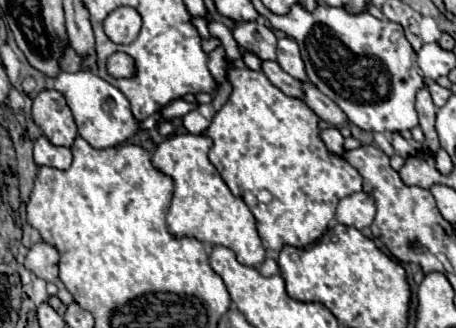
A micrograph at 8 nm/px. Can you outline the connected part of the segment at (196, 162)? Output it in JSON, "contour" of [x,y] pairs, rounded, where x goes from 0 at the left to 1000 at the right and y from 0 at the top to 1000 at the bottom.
{"contour":[[[395,409],[368,415],[338,463],[333,500],[360,530],[382,543],[382,598],[368,640],[368,701],[382,720],[421,720],[465,750],[504,756],[526,805],[566,811],[579,799],[583,762],[561,701],[561,665],[548,634],[518,604],[478,518],[456,488],[465,427],[447,409]]]}

